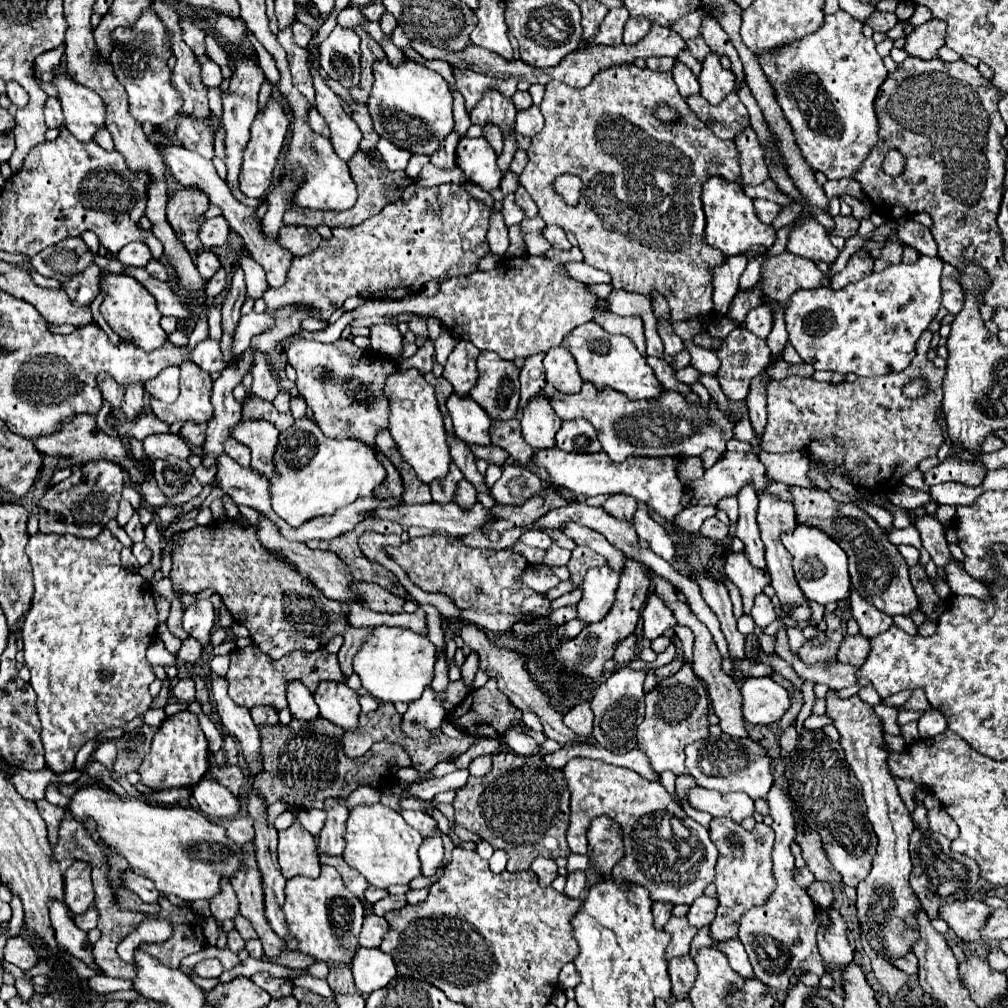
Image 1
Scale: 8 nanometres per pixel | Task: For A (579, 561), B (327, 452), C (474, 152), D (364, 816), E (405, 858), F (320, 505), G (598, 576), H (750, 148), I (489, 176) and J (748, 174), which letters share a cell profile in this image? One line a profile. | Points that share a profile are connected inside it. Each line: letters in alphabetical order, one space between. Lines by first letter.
A
B F
C I
D E
G
H J

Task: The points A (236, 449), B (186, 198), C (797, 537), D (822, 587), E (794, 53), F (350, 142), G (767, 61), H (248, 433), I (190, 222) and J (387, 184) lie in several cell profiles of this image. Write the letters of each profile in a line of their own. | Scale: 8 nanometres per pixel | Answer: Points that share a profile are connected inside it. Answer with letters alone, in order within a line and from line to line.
A
B I
C D
E G
F
H
J

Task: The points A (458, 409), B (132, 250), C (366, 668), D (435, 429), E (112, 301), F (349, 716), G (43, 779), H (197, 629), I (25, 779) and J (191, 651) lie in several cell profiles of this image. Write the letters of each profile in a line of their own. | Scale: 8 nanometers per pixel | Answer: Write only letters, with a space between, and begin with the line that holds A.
A
B
C
D
E
F
G I
H
J

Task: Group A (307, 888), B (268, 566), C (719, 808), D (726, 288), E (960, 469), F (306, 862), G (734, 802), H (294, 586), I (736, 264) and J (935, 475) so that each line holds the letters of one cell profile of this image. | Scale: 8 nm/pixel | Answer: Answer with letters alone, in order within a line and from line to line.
A
B H
C G
D I
E J
F

